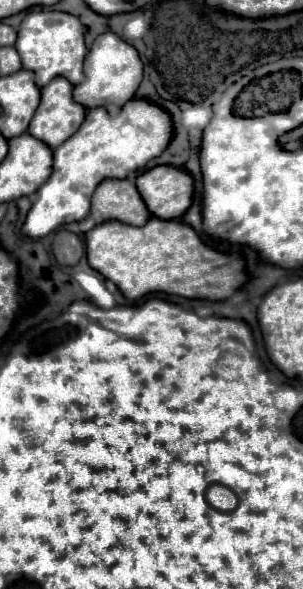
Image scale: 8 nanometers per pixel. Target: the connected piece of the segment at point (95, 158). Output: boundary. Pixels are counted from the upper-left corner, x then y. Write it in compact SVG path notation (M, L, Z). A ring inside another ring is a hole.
M129 100L113 118L103 108L87 110L79 130L53 150L53 172L35 192L35 200L21 228L23 234L43 238L63 224L83 220L91 206L91 192L95 192L99 180L125 178L129 172L143 170L149 160L167 148L171 136L171 116L145 100Z

